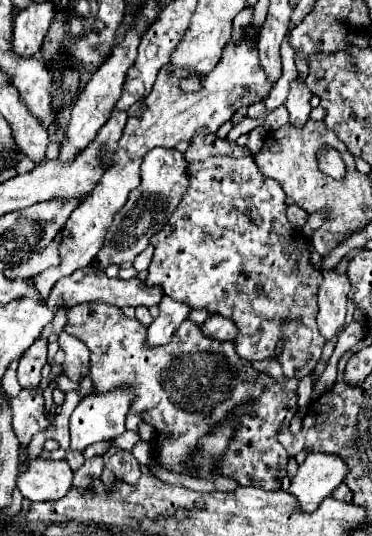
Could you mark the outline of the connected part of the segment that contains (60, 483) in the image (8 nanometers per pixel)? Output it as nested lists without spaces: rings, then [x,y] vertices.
[[[34,459],[28,471],[18,477],[18,489],[30,501],[56,501],[72,487],[72,469],[66,459]]]

